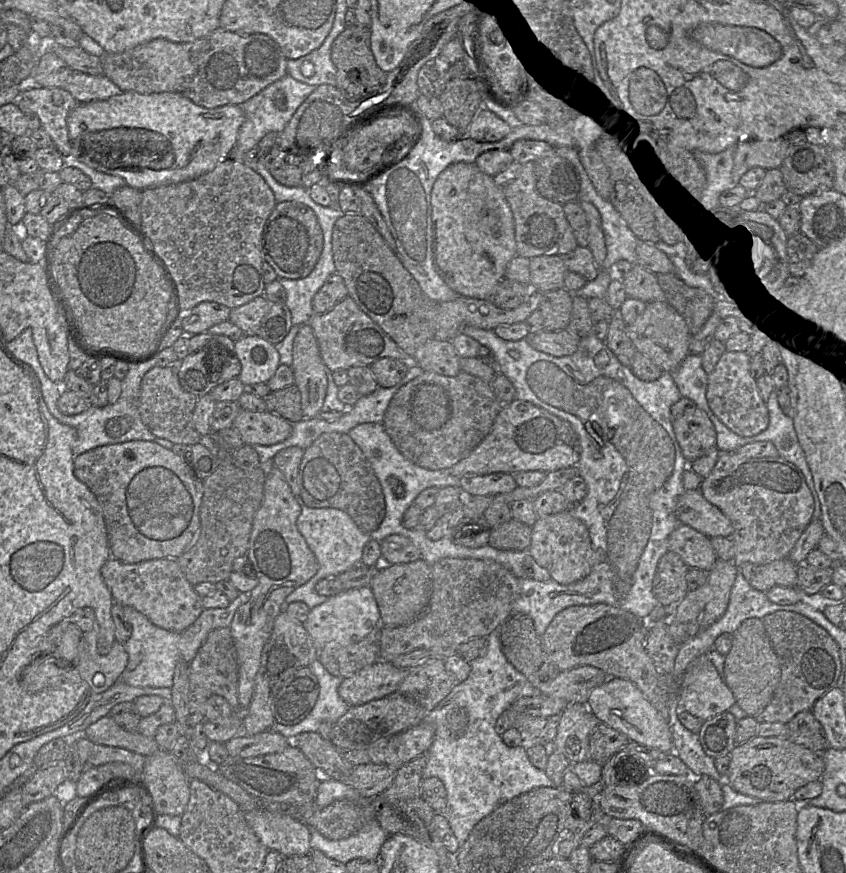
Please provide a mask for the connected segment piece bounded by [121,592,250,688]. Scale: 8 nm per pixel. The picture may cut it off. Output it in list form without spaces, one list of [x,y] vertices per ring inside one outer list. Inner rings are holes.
[[[241,592],[226,608],[203,609],[195,622],[182,632],[160,628],[135,608],[123,606],[125,617],[131,623],[132,633],[124,643],[128,653],[128,663],[121,675],[121,680],[135,687],[171,688],[177,664],[182,661],[190,663],[211,631],[230,627],[236,610],[249,598],[250,593]]]

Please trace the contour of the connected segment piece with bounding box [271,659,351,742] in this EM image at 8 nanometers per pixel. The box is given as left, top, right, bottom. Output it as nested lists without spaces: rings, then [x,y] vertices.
[[[314,660],[309,668],[315,675],[319,684],[319,695],[311,712],[296,725],[283,725],[275,722],[271,731],[280,733],[291,742],[304,732],[317,732],[324,722],[335,724],[351,706],[338,694],[338,687],[343,678],[330,674],[321,662]]]

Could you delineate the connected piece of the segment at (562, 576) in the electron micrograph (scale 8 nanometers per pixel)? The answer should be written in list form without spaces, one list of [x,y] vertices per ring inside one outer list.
[[[570,510],[538,517],[531,529],[531,543],[527,550],[537,564],[549,572],[553,580],[568,585],[590,573],[594,550],[589,531]]]

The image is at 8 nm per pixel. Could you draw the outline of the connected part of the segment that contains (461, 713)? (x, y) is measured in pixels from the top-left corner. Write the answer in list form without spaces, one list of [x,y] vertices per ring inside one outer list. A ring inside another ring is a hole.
[[[499,626],[496,627],[487,637],[487,649],[486,651],[479,656],[478,658],[472,660],[470,662],[471,665],[471,671],[469,673],[469,676],[462,682],[458,683],[452,691],[430,712],[427,712],[423,722],[427,722],[434,726],[435,728],[435,736],[434,740],[429,747],[427,753],[427,763],[425,768],[422,772],[422,778],[431,778],[436,777],[439,778],[447,791],[447,805],[443,812],[436,813],[443,815],[449,822],[451,829],[453,830],[453,833],[455,837],[458,840],[458,843],[460,846],[462,846],[465,841],[467,840],[470,832],[474,828],[474,826],[484,817],[488,816],[491,812],[493,812],[497,807],[500,805],[503,805],[507,801],[511,800],[512,798],[526,793],[534,788],[538,787],[555,787],[555,784],[553,781],[547,776],[545,771],[540,770],[536,768],[529,760],[527,756],[526,751],[526,745],[520,745],[516,747],[509,747],[507,746],[501,736],[495,731],[495,724],[498,719],[498,717],[501,715],[503,711],[508,709],[512,703],[517,700],[518,698],[525,696],[525,692],[527,690],[530,690],[532,688],[530,682],[528,679],[520,673],[505,657],[502,647],[500,644],[500,629]]]

